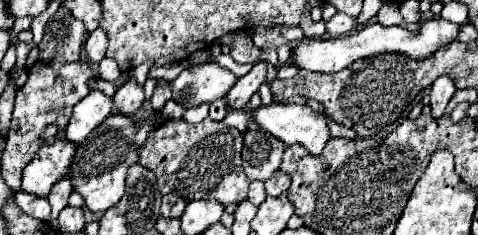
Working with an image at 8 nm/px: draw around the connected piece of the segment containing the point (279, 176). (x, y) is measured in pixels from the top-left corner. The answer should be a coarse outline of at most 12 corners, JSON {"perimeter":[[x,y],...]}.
{"perimeter":[[276,171],[264,181],[266,193],[278,197],[288,191],[290,175]]}

